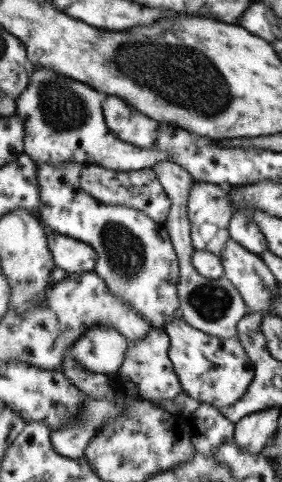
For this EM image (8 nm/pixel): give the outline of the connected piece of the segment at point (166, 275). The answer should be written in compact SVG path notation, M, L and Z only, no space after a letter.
M47 163L42 166L37 165L37 182L39 182L39 196L41 196L41 205L38 208L39 218L43 218L57 234L78 239L93 247L97 252L97 265L94 271L103 278L107 288L115 296L123 298L123 302L129 304L135 312L141 315L141 318L149 320L151 327L164 329L171 319L177 317L174 313L179 311L177 284L180 280L178 257L164 222L153 221L139 209L97 201L81 189L80 168L81 165L77 163L65 163L61 167Z

